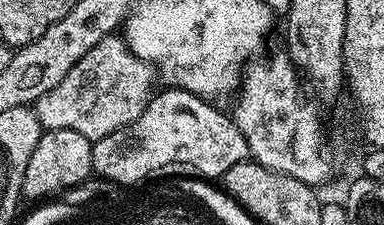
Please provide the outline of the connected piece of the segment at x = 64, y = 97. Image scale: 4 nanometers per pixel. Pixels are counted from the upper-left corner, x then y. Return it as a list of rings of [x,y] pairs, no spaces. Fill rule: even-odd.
[[[111,34],[96,42],[96,46],[64,74],[64,82],[52,86],[32,107],[43,129],[76,130],[93,142],[112,134],[112,130],[120,130],[120,126],[128,126],[128,122],[136,122],[136,118],[144,114],[150,105],[154,80],[156,84],[155,69],[133,56],[121,35]]]

